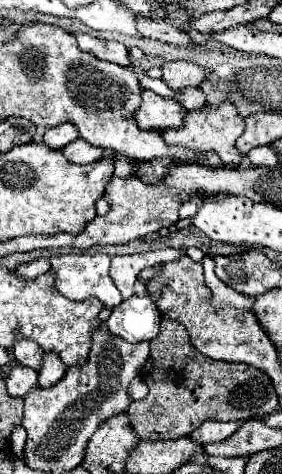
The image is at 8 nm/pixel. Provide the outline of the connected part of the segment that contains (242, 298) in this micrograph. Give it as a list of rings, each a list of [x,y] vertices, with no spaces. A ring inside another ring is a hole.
[[[205,256],[203,258],[203,270],[205,270],[205,284],[207,288],[211,290],[211,306],[215,310],[221,310],[225,306],[231,306],[235,310],[247,310],[247,312],[253,312],[253,298],[245,296],[245,294],[239,294],[235,292],[233,288],[229,288],[227,284],[223,284],[215,272],[215,262],[211,256]]]

